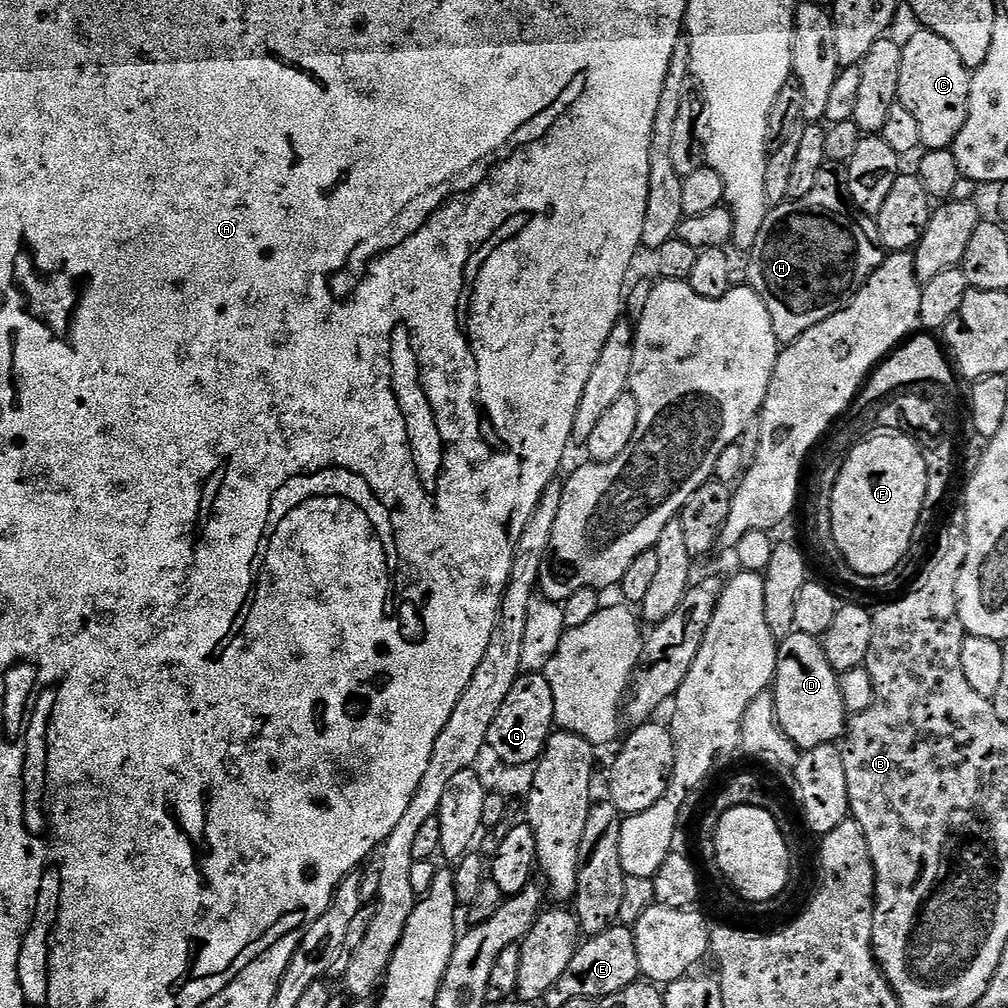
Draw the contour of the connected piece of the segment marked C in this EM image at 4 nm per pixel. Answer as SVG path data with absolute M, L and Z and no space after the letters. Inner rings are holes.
M921 30L902 45L902 70L898 74L898 100L914 114L922 134L922 145L928 152L951 149L960 131L966 126L972 76L970 69L958 58L958 50L938 34Z

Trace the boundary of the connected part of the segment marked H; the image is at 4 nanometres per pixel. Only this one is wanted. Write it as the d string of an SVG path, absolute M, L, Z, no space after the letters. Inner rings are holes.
M828 176L818 184L808 190L813 192L806 193L797 204L780 204L777 208L775 205L769 211L766 231L756 239L750 253L750 287L762 298L762 302L766 302L774 334L784 346L793 344L806 330L839 312L845 301L863 288L878 271L886 255L875 219L852 203L841 177L839 180L836 176Z

